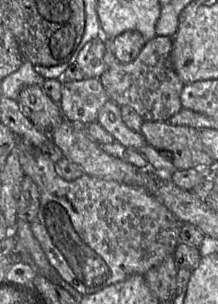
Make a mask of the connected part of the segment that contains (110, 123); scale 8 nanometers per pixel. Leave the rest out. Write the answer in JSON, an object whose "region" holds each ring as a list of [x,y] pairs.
{"region":[[[111,99],[99,110],[96,122],[109,132],[115,141],[127,148],[139,151],[146,144],[140,132],[134,132],[126,126],[122,119],[121,107]]]}

